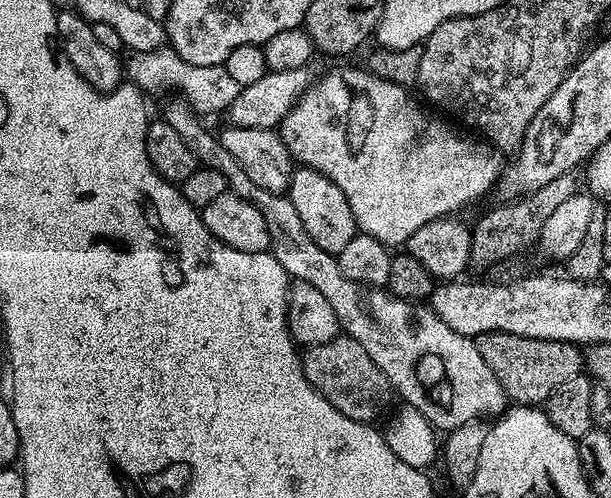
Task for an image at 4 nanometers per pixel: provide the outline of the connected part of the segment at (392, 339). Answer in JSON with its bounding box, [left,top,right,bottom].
[162,94,506,430]

